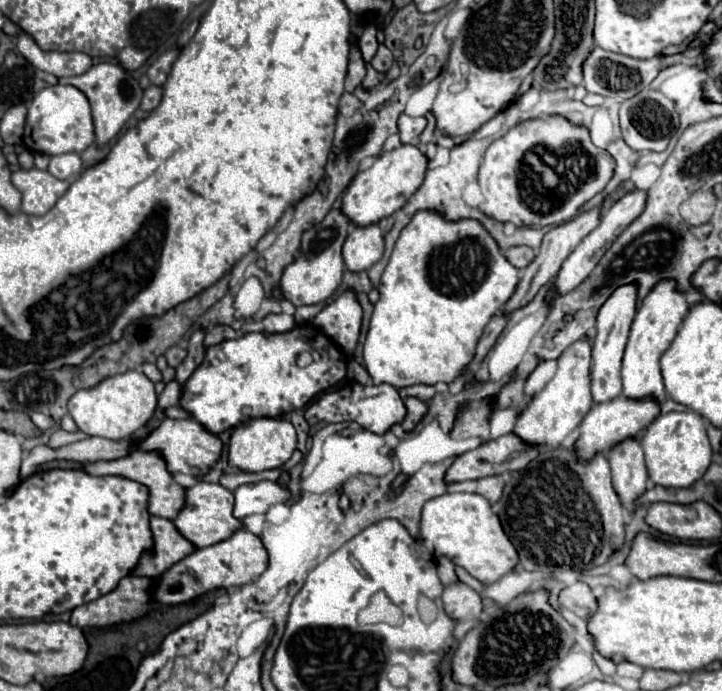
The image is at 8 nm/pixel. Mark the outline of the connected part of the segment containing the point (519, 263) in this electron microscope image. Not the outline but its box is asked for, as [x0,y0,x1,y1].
[504,246,536,270]

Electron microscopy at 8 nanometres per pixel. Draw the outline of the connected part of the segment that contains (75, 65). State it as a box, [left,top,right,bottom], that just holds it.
[18,32,92,78]

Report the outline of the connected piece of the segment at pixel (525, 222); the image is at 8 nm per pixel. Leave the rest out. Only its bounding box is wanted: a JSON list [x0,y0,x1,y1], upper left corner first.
[478,116,616,228]

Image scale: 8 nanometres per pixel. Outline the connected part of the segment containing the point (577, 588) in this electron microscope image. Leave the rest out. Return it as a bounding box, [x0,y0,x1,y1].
[558,582,596,620]

